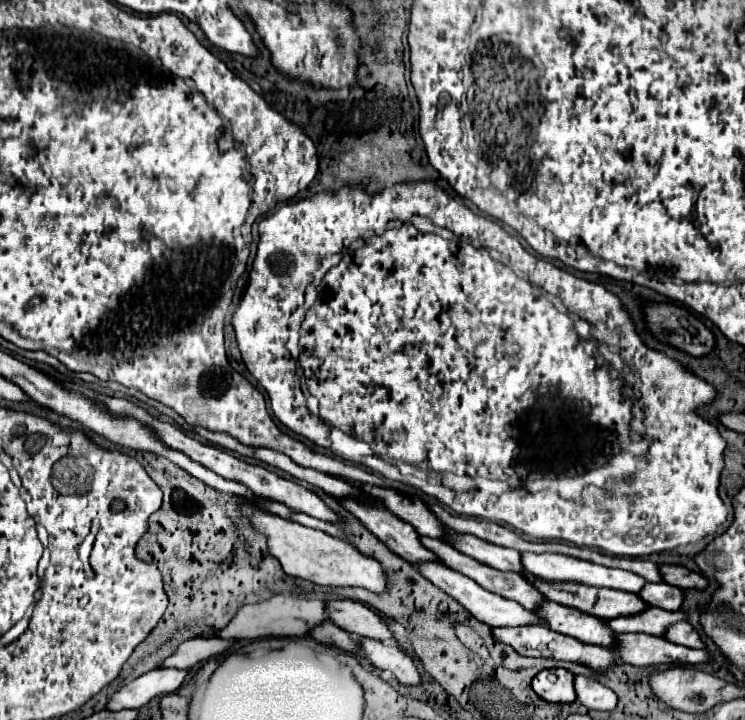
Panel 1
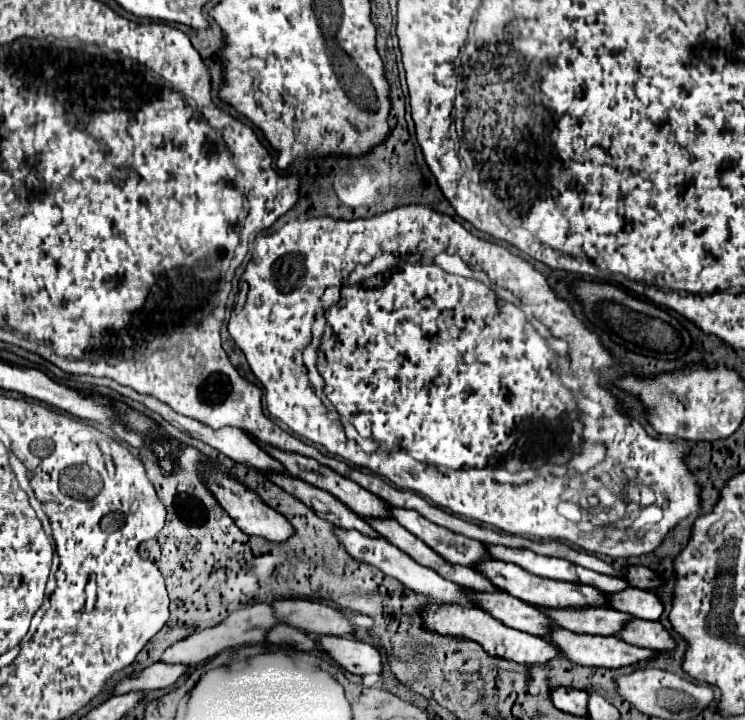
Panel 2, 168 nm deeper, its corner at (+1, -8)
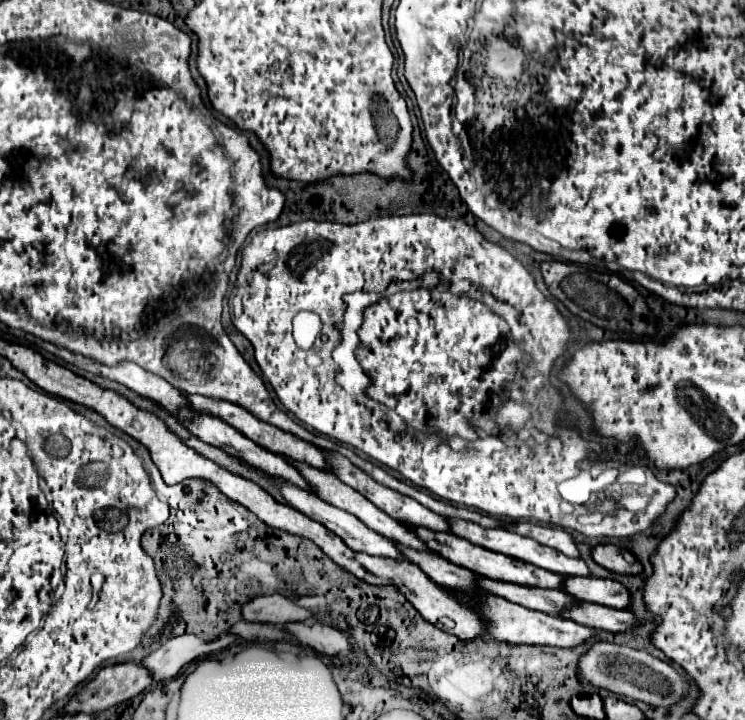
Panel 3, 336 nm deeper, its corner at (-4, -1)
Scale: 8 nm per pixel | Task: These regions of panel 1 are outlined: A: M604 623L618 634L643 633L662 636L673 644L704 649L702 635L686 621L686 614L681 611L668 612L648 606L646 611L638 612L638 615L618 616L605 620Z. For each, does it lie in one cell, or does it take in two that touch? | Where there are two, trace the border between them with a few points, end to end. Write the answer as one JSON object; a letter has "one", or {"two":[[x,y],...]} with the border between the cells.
{"A":{"two":[[685,620],[681,619],[672,624],[662,634],[663,636]]}}

